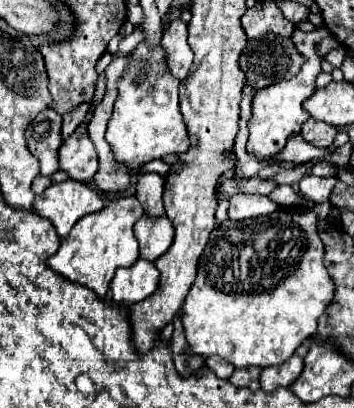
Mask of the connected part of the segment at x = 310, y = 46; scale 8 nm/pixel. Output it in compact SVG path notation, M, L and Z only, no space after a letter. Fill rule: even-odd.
M324 26L312 30L312 32L302 32L296 30L292 34L294 44L298 44L298 50L302 52L302 56L306 58L302 70L298 72L298 76L294 76L288 82L278 82L274 86L268 86L264 90L258 90L252 102L252 118L248 120L248 146L246 150L250 154L254 154L258 160L268 160L268 162L276 162L274 158L284 150L288 138L292 138L294 134L300 132L300 126L310 118L308 112L304 110L304 100L308 100L314 92L316 92L316 76L320 74L320 56L316 54L316 44L328 34L328 30Z

